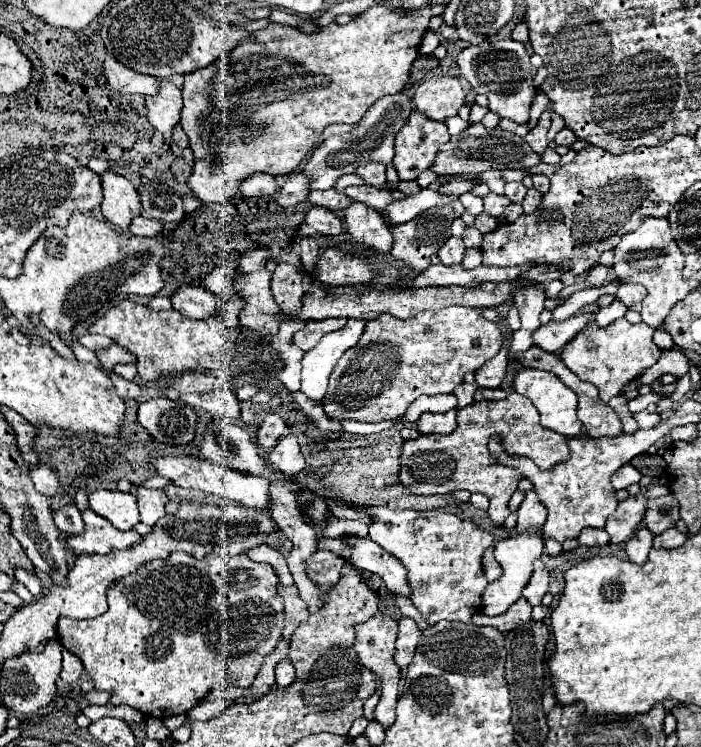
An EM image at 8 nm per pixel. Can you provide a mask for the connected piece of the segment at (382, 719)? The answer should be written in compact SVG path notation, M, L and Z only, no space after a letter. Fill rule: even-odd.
M377 611L369 621L355 625L355 641L353 649L361 659L363 667L371 669L375 677L381 679L381 699L375 707L375 719L387 729L391 721L395 721L395 705L399 699L399 665L395 665L395 639L397 639L397 619L383 611Z

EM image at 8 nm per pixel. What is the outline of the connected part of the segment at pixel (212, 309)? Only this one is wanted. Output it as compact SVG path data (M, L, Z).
M181 287L171 297L173 309L183 313L189 319L207 319L213 313L219 313L221 299L217 299L211 291L203 287Z

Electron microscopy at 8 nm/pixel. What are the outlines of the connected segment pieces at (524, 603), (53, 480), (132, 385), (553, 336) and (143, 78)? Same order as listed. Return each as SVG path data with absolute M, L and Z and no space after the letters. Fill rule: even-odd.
M519 597L503 615L490 617L483 612L475 613L472 623L481 626L491 626L499 631L509 631L513 627L519 627L521 623L531 619L531 605L525 597Z
M37 465L37 467L33 467L33 469L29 471L29 477L31 477L35 489L37 489L41 495L45 495L45 497L53 497L53 495L55 495L55 491L57 491L57 487L59 487L59 481L57 481L57 475L55 475L49 467Z
M109 373L109 379L113 381L113 385L115 385L121 399L135 399L141 393L141 389L135 381L127 381L127 379L119 377L117 373Z
M577 313L575 317L567 319L567 321L559 321L559 323L545 323L541 325L541 329L537 329L533 333L533 341L537 347L541 347L543 351L549 353L557 353L559 349L563 349L563 345L567 345L571 341L571 337L575 337L587 323L591 321L591 313Z
M111 53L103 61L103 75L107 77L107 83L121 91L121 93L141 93L141 95L155 95L161 89L161 79L137 73L125 65L121 65Z

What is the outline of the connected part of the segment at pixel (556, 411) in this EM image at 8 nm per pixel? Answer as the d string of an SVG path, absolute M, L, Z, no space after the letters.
M521 369L513 381L513 389L531 399L531 403L537 407L541 415L543 427L561 433L565 437L577 437L581 433L583 423L577 417L577 395L569 387L565 387L553 373L539 369Z

